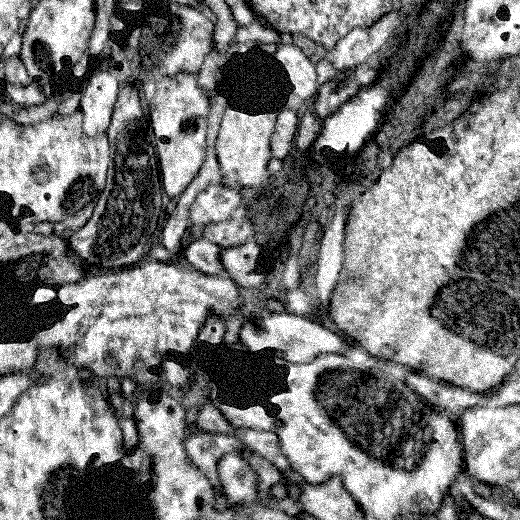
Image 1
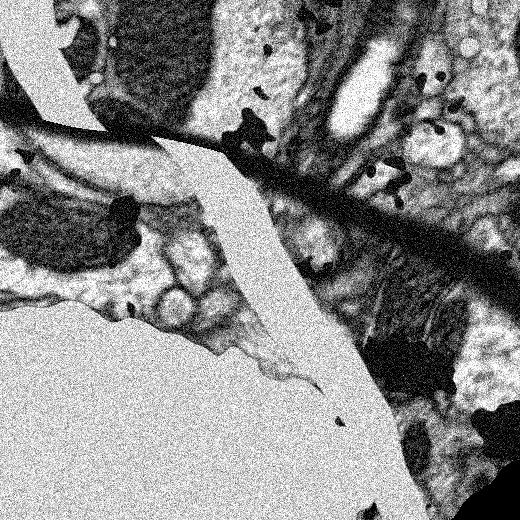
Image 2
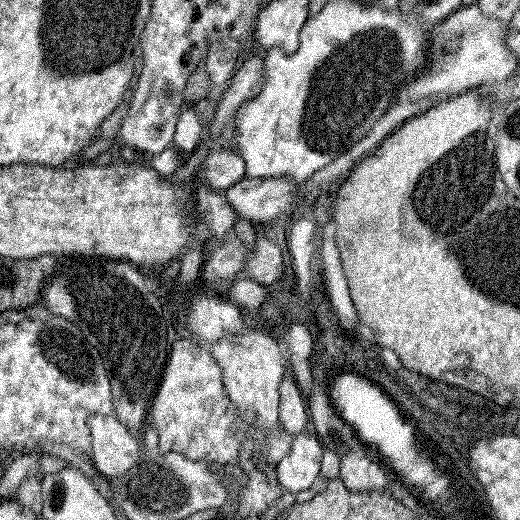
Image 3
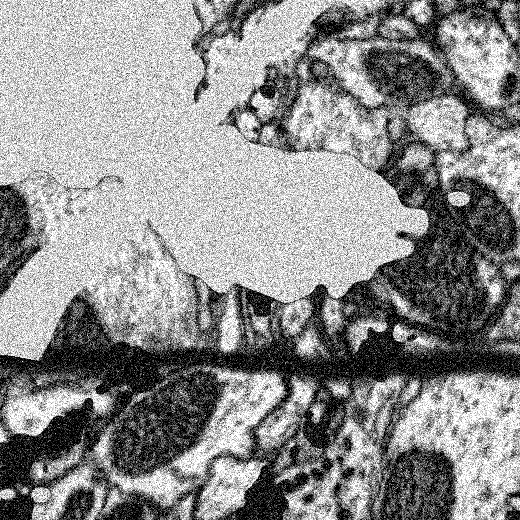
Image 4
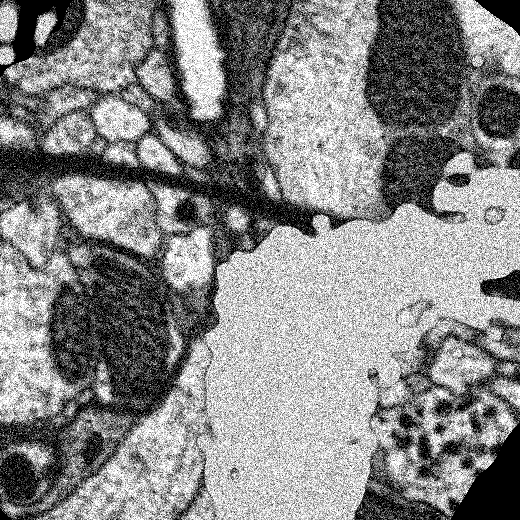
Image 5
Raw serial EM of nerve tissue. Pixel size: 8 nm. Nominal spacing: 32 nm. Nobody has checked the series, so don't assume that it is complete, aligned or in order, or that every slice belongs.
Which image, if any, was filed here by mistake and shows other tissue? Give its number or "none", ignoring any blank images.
none

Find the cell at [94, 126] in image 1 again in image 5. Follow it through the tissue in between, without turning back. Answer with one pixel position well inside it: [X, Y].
[35, 225]

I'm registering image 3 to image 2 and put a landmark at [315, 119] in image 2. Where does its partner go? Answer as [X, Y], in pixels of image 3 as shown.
[363, 363]

